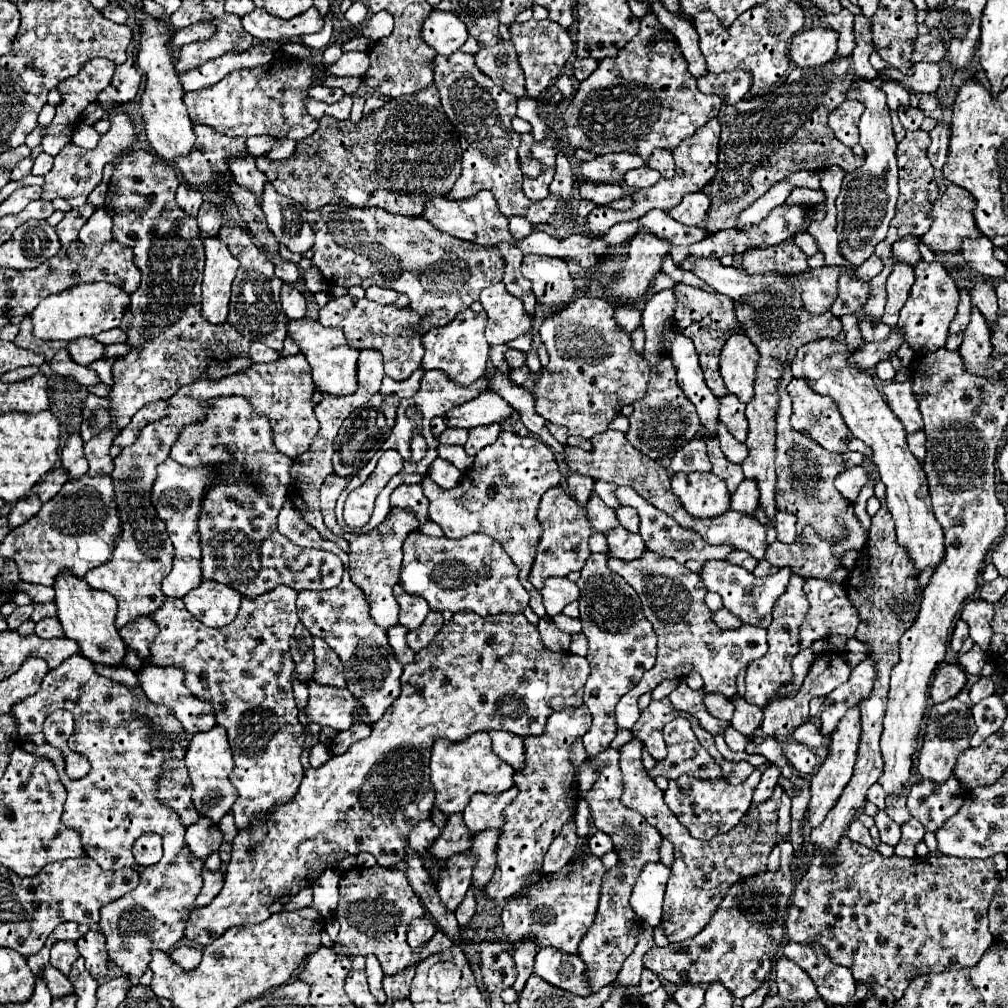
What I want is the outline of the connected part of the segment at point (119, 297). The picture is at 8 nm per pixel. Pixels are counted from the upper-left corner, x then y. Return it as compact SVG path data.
M83 282L39 302L39 306L31 312L33 334L39 340L65 340L65 342L81 336L97 336L119 326L127 304L129 296L123 294L123 290L117 290L107 282Z

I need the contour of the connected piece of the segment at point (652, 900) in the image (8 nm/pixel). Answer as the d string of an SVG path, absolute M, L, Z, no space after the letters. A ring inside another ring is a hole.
M651 862L641 870L637 878L637 886L633 888L631 906L635 914L649 926L657 926L661 922L661 902L665 894L665 884L671 870L661 862Z

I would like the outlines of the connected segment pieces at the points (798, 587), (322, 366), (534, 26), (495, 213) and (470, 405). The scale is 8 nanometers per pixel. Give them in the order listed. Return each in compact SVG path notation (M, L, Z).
M791 576L791 582L785 590L785 594L777 600L777 606L773 608L773 622L767 628L769 634L769 650L765 656L761 656L759 660L753 660L747 666L747 692L745 692L745 700L749 704L755 706L765 706L781 686L789 684L793 680L791 674L791 660L793 656L799 652L799 626L807 614L809 602L805 602L805 592L803 592L803 578Z
M301 318L289 322L289 336L301 346L301 352L313 368L313 382L319 392L333 396L347 396L357 390L357 350L347 344L341 328L325 328L315 320Z
M527 20L523 24L511 24L511 42L515 44L517 52L519 52L519 64L525 72L525 86L531 98L539 98L543 90L547 90L553 84L553 78L559 76L559 72L563 70L567 58L573 52L573 40L569 30L557 26L557 22L551 20Z
M481 190L477 196L467 198L467 200L451 200L447 196L435 196L425 202L425 210L421 214L427 222L431 222L437 230L451 234L459 240L467 240L473 244L481 246L497 246L499 242L509 242L511 232L509 232L509 220L497 210L497 202L491 192Z
M485 390L477 398L455 406L449 410L443 420L447 428L475 428L483 424L503 424L511 416L513 408L495 392Z

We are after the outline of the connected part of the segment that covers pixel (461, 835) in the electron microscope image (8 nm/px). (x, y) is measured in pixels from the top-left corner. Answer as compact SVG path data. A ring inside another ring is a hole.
M451 814L447 818L447 826L441 830L441 836L429 848L429 852L439 860L447 860L453 854L467 852L473 844L473 836L475 834L463 822L463 814Z

